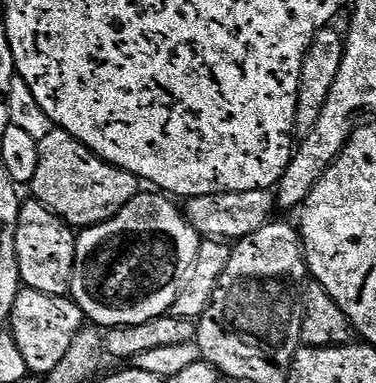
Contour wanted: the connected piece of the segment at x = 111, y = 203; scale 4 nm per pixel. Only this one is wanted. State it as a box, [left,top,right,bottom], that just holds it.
[28,129,139,229]

